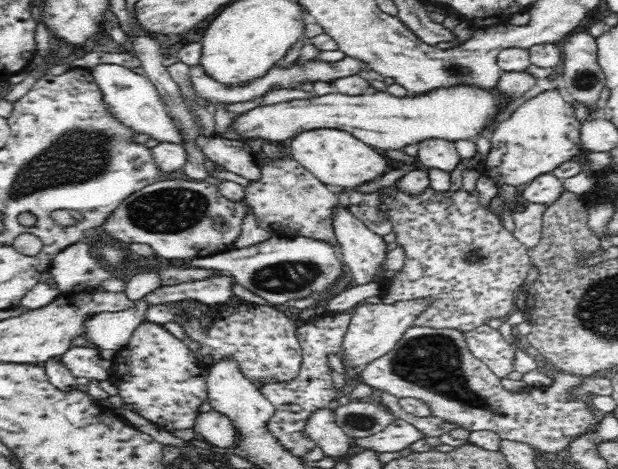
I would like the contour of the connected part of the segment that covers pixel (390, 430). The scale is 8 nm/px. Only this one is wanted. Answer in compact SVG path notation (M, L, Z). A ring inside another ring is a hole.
M395 419L377 434L351 439L351 444L359 448L368 448L375 453L397 452L409 447L413 442L421 440L423 433L412 424L401 419Z

